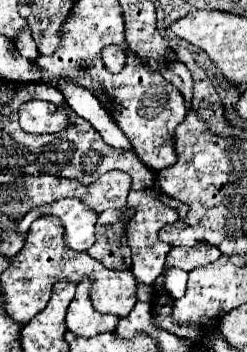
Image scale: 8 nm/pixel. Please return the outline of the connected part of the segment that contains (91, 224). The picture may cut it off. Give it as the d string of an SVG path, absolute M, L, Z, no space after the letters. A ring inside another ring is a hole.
M61 199L51 205L43 205L37 209L31 209L17 225L19 233L25 235L29 225L37 217L57 217L63 225L63 237L65 243L75 251L85 251L95 243L95 221L97 213L89 211L81 201L77 199Z

